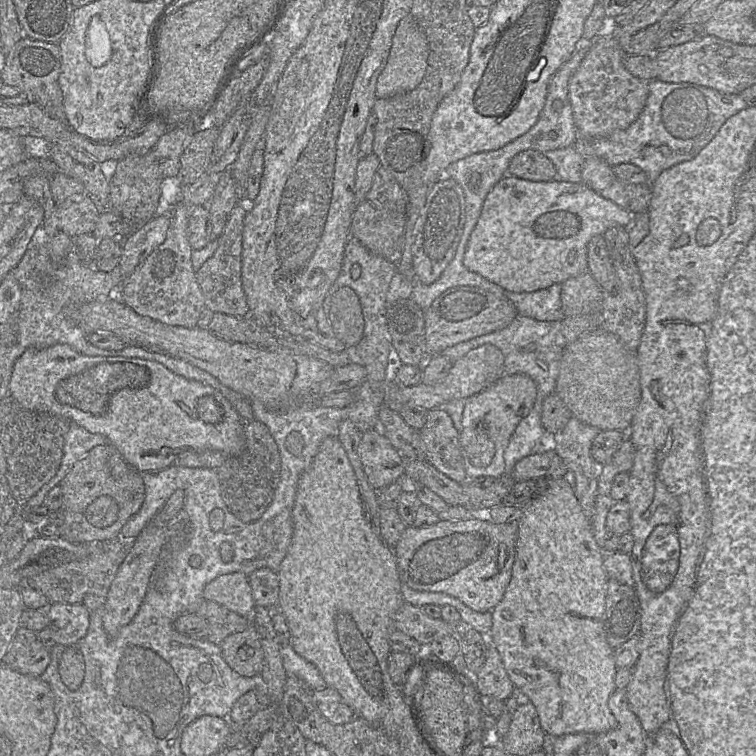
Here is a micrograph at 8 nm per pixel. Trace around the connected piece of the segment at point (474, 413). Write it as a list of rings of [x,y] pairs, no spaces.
[[[503,374],[491,386],[465,400],[459,441],[468,480],[507,474],[504,452],[516,427],[532,410],[536,398],[537,385],[531,377]]]

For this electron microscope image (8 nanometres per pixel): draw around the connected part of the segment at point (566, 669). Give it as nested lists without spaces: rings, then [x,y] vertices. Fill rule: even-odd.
[[[564,478],[552,479],[547,490],[525,508],[521,509],[518,519],[518,538],[516,556],[512,567],[512,576],[502,600],[492,610],[492,626],[489,632],[492,645],[497,649],[502,659],[505,671],[514,688],[524,694],[537,711],[539,723],[546,735],[554,737],[576,733],[604,733],[616,726],[616,719],[608,707],[608,700],[615,691],[615,676],[617,667],[614,660],[614,649],[608,644],[604,631],[605,601],[609,577],[603,562],[606,554],[598,546],[590,519],[583,512],[574,494],[573,487]]]

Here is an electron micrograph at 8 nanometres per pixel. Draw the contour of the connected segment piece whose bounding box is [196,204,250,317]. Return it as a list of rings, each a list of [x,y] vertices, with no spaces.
[[[236,204],[228,215],[216,252],[196,272],[197,281],[205,298],[206,308],[236,317],[249,317],[250,309],[242,284],[242,239],[244,218],[247,214]]]

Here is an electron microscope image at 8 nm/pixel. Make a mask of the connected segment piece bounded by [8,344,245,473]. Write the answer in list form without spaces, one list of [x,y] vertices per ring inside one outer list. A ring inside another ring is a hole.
[[[67,344],[28,348],[14,364],[8,395],[28,410],[64,417],[91,433],[104,435],[140,473],[165,469],[185,451],[214,450],[237,456],[245,448],[244,421],[218,389],[186,379],[152,360],[87,356]]]

